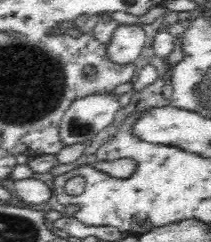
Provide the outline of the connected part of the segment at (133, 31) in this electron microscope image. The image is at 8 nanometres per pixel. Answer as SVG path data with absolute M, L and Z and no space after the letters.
M121 24L117 26L109 44L109 54L113 61L120 63L138 61L147 44L144 25Z

